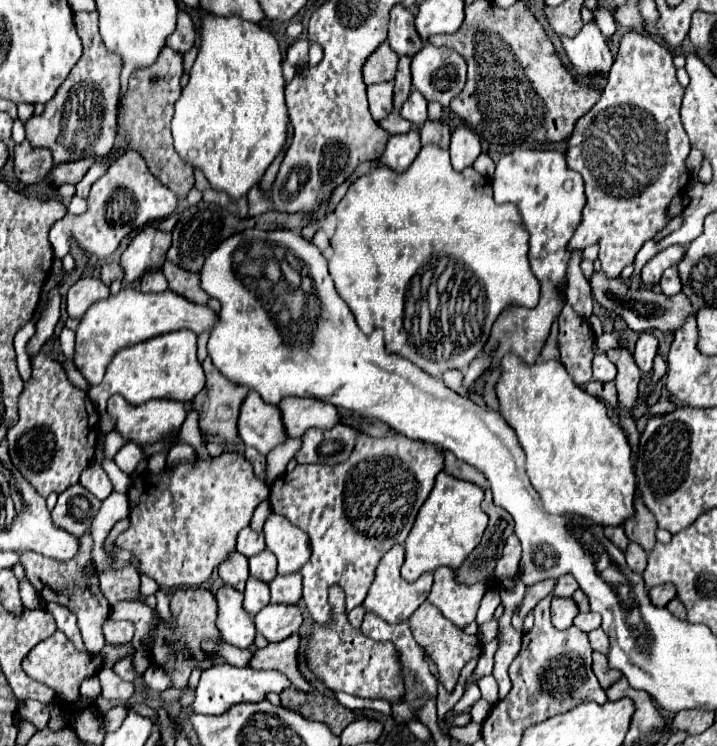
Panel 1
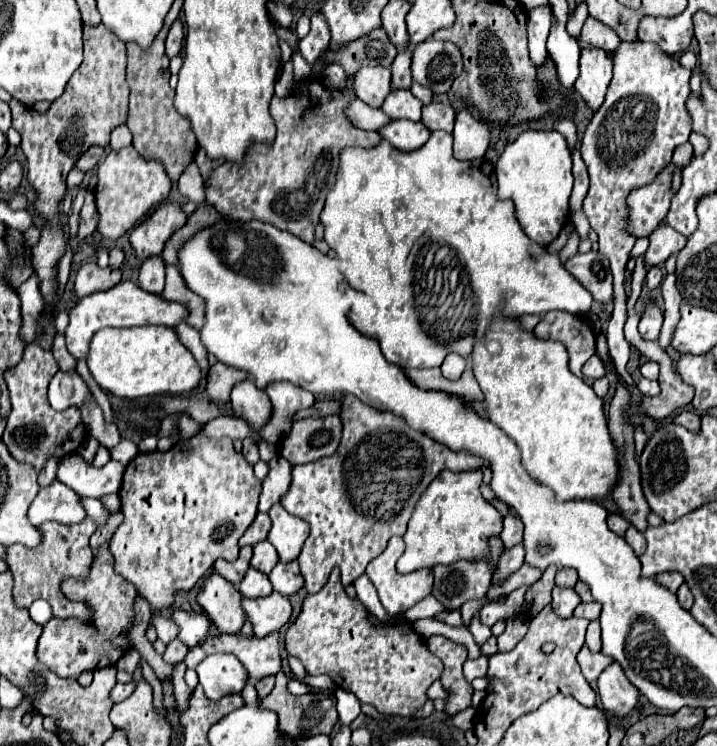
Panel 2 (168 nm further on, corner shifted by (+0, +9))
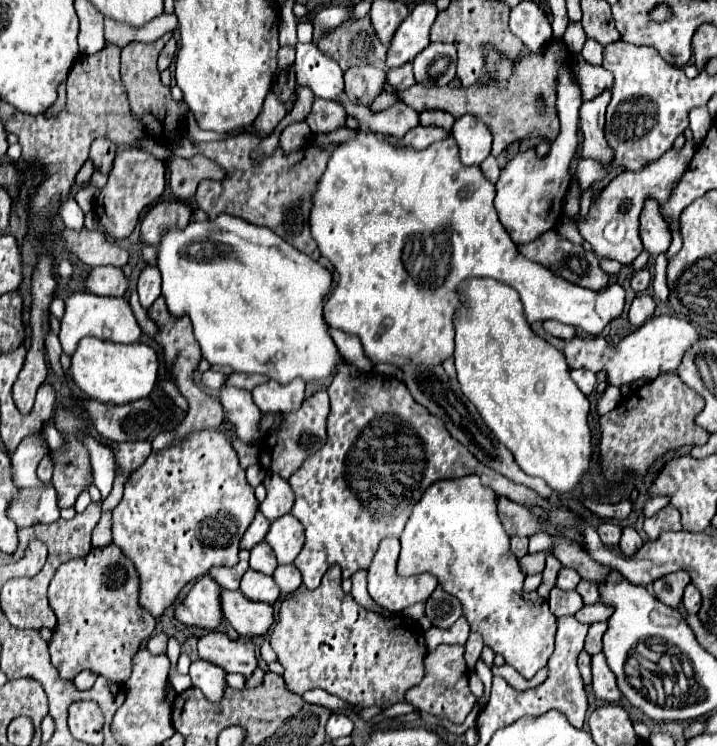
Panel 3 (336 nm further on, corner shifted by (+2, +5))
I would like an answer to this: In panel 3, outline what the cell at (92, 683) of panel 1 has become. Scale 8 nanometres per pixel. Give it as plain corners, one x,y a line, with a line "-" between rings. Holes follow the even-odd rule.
82,671
80,675
76,675
76,679
74,679
74,685
76,685
80,691
82,691
82,689
90,689
90,687
94,685
96,677
98,677
98,675
94,675
92,671

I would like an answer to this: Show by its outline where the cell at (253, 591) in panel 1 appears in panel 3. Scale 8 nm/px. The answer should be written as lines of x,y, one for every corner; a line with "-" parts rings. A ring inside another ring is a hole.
248,569
242,577
240,591
252,599
252,601
262,601
262,603
274,603
280,597
280,589
276,587
274,579
268,575
262,575
258,571

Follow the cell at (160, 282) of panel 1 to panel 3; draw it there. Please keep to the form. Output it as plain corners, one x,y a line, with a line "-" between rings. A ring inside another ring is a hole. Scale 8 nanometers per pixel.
146,267
138,279
138,299
144,309
148,309
160,297
160,271
158,267

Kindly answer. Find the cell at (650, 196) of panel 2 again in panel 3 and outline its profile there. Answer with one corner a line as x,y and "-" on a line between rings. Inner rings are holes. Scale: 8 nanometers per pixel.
686,141
682,149
670,149
662,159
656,159
654,163
648,163
642,167
642,171
626,171
612,179
596,197
596,201
590,205
590,211
584,219
578,219
578,231
592,245
592,251
602,259
614,259
622,265
630,265
636,255
644,249
640,235
638,235
638,217
644,207
646,197
654,197
660,205
668,201
672,183
680,179
696,151
694,141

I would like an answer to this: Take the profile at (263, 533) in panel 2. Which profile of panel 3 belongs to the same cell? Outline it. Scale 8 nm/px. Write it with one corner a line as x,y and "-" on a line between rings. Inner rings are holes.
258,511
252,525
246,529
246,533
244,533
242,541
240,541
240,549
252,549
256,543
260,543
266,537
268,527
270,527
270,521

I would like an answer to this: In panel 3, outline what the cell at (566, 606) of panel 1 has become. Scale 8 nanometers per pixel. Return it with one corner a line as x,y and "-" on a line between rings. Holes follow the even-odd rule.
554,587
550,591
550,597
548,597
548,603
550,603
550,611
556,615
556,617
564,617
564,615
574,615
578,609
582,609
582,597
576,593
576,591
562,591
558,587

